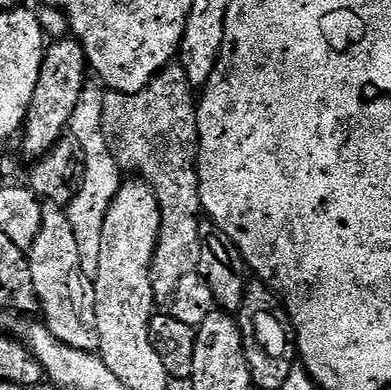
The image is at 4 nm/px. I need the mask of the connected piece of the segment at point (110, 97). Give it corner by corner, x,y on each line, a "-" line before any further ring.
171,64
162,69
140,92
125,94
119,90
107,89
102,100
104,140
116,160
119,171
131,170
134,173
131,175
148,183
160,206
160,236
150,269
152,292
155,299
173,299
176,284
180,284
184,276
195,273
200,260
200,215
203,208
198,195
198,108
195,87
190,85
188,74
184,72
181,64

